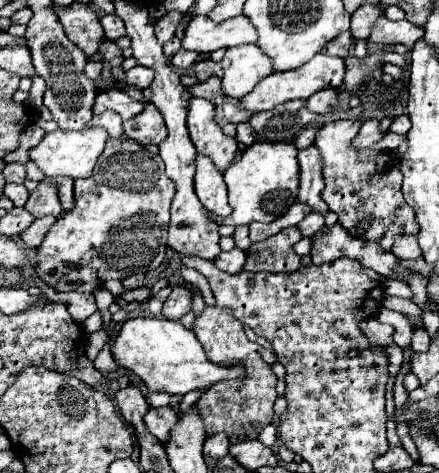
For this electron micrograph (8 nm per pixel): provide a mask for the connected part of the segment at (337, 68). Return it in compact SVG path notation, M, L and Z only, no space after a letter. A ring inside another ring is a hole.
M320 51L308 63L304 63L302 67L298 67L294 71L280 71L280 73L268 75L240 103L242 103L242 107L258 113L264 109L272 109L278 103L286 103L290 99L308 99L312 93L316 93L320 89L328 89L328 87L338 89L342 85L342 79L344 79L344 59L338 59L338 57L332 57L332 55L326 55Z

